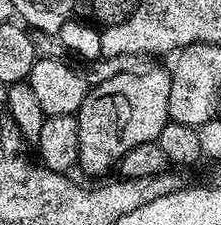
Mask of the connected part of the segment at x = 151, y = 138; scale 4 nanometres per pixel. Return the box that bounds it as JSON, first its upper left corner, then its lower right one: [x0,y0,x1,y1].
[76,65,170,175]

